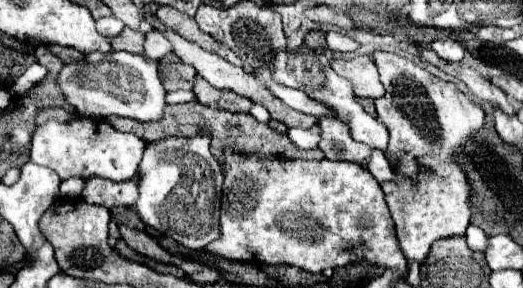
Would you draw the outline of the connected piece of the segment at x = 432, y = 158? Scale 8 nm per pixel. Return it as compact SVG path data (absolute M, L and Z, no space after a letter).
M376 51L372 59L386 89L386 95L376 99L374 105L380 121L390 131L388 153L396 159L392 165L396 177L382 185L382 191L396 223L402 253L408 261L416 259L422 263L434 241L464 235L470 225L470 185L462 167L456 163L456 157L462 153L462 141L482 129L484 111L454 83L434 77L406 57Z

